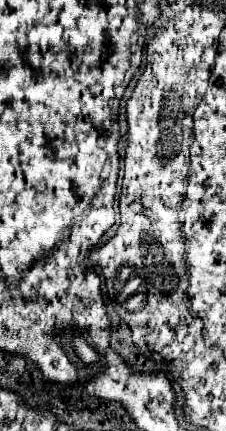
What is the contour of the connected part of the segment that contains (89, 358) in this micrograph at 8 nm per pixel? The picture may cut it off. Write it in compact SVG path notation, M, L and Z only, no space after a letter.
M74 338L74 348L76 348L76 352L78 352L78 356L84 364L94 364L96 362L96 358L98 358L96 350L84 338Z

